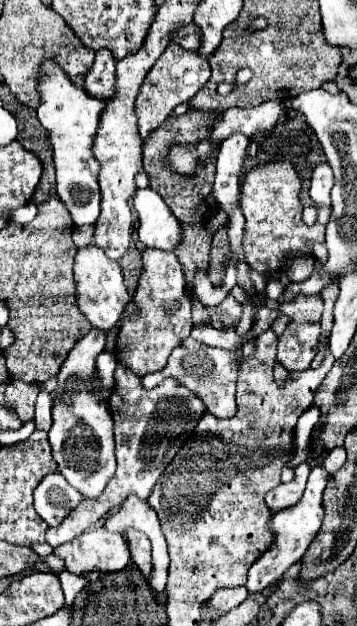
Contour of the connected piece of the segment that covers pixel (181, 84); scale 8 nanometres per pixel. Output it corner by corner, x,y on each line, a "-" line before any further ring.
170,44
162,56
156,60
156,64
150,68
150,72
146,74
140,90
138,90
138,98
134,104
134,114
138,118
138,130
140,130
140,138
148,138
148,134
152,134
152,130
156,130
156,126
160,126
166,116
172,112
174,106
188,102
210,78
210,64
206,58
200,58
200,52
192,52
192,50
184,50
180,48
180,44

